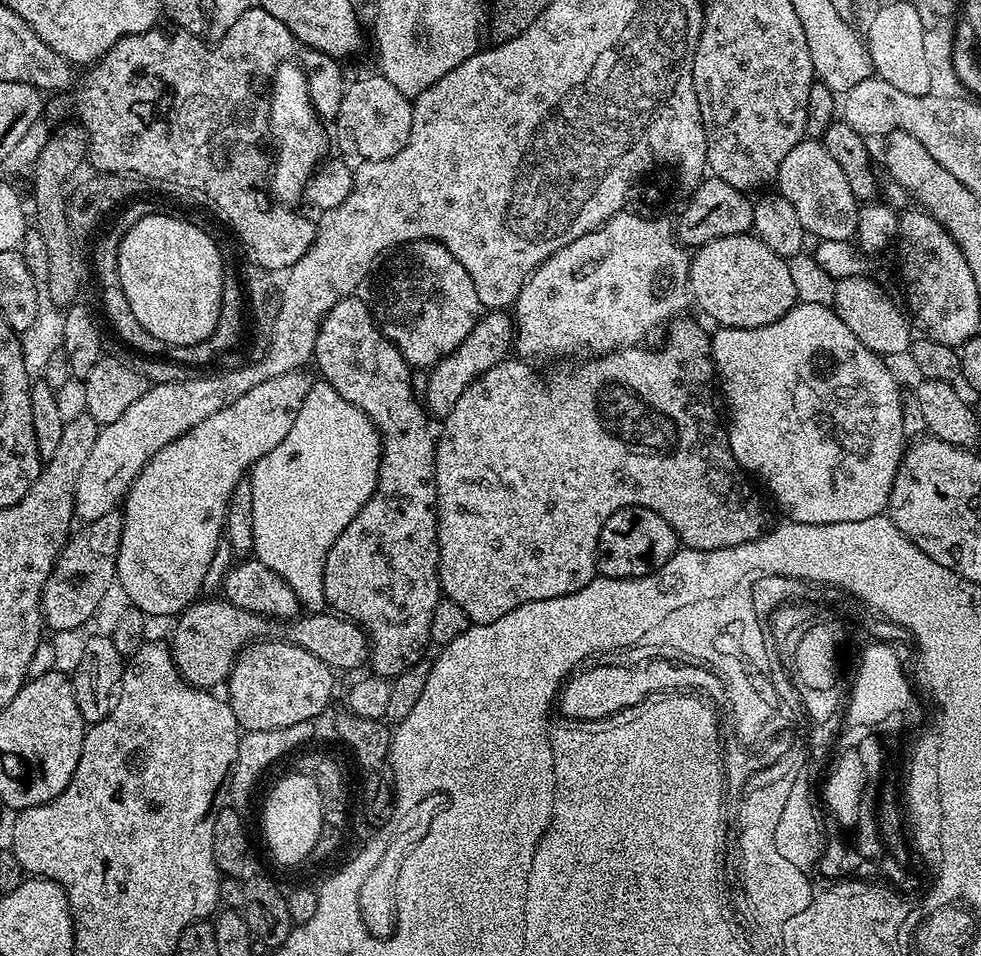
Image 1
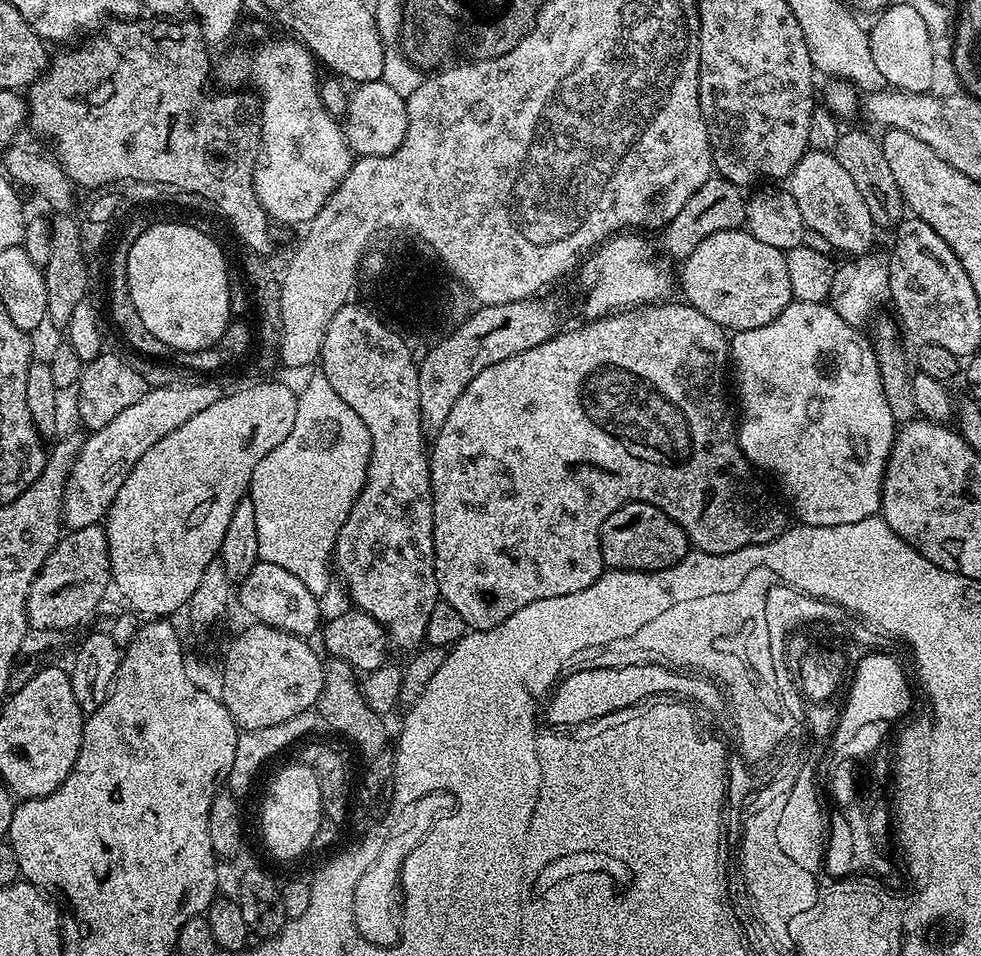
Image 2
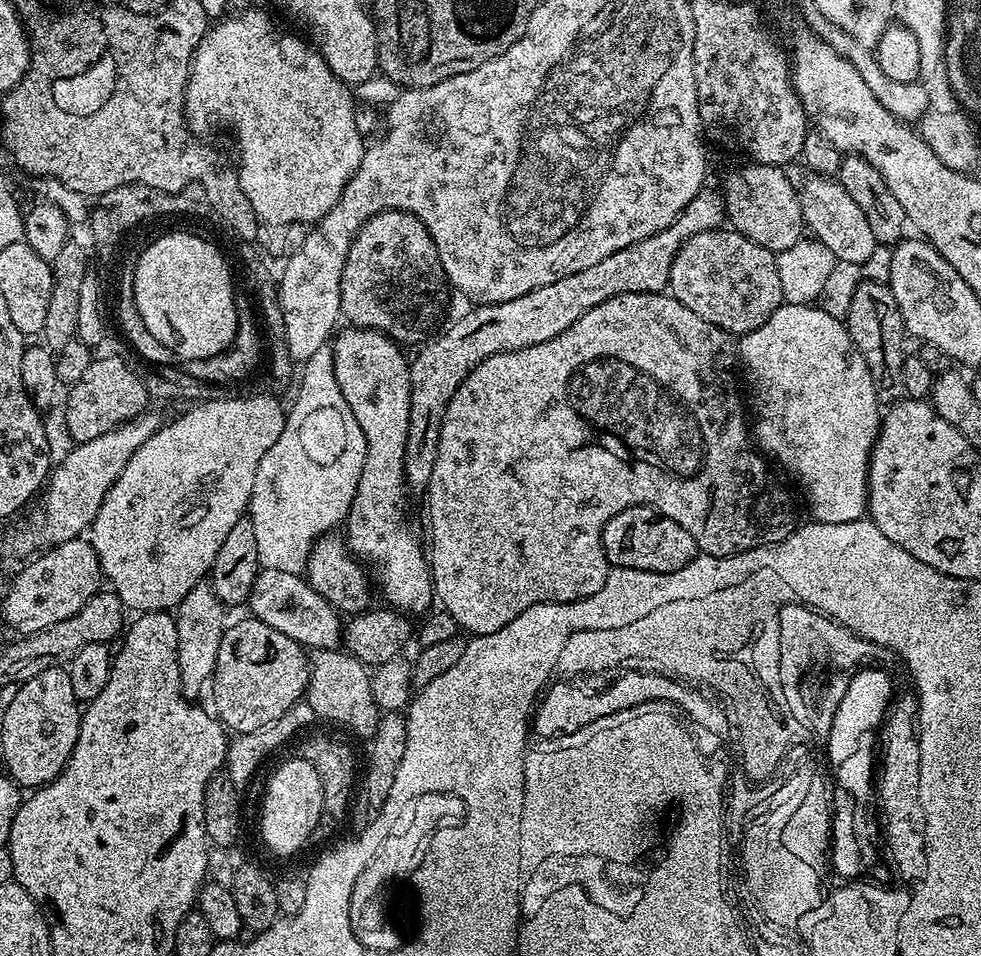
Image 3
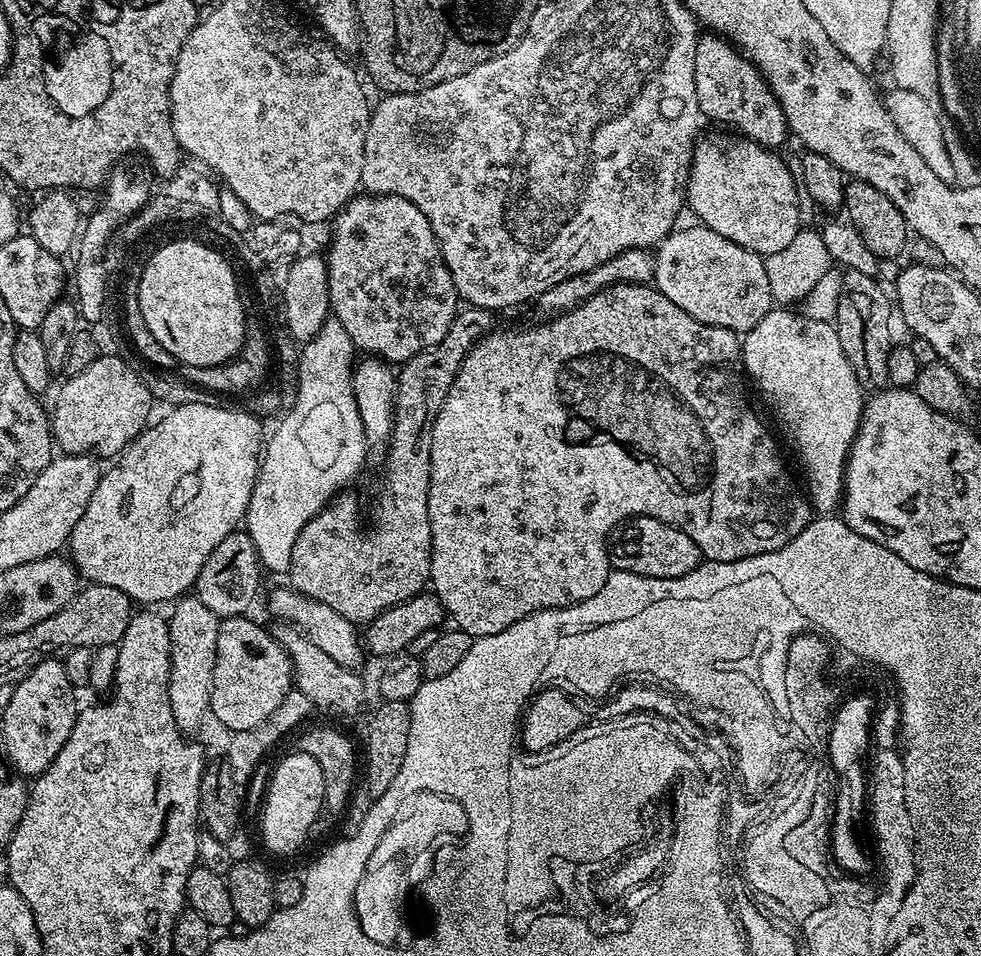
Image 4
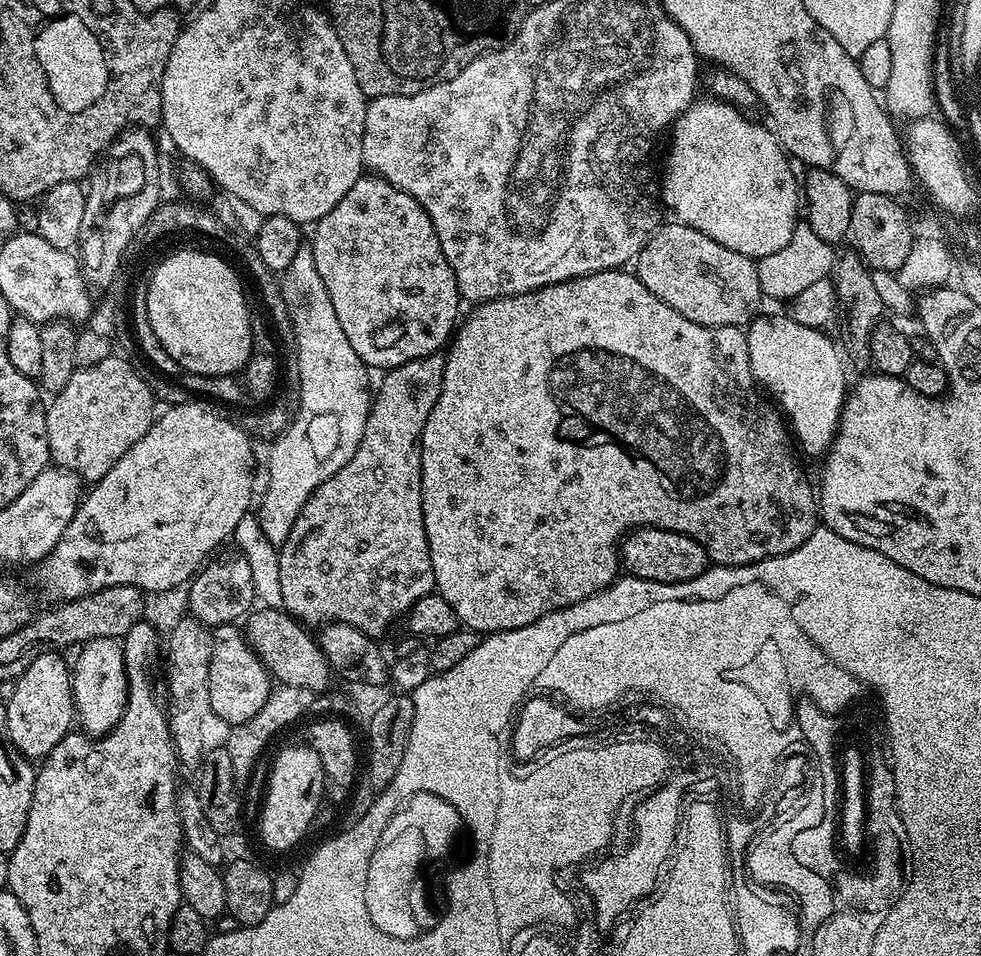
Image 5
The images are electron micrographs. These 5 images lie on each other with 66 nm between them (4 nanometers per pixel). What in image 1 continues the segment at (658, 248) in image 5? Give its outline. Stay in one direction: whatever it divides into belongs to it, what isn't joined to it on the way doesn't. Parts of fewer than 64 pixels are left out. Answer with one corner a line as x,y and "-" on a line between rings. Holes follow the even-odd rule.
755,234
714,238
691,253
691,299
722,328
761,328
798,303
790,266

